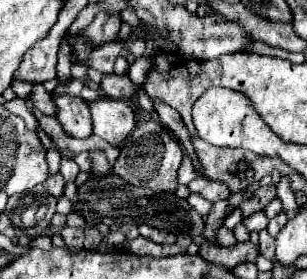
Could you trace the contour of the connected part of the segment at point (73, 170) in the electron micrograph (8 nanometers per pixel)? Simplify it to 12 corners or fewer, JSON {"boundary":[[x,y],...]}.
{"boundary":[[71,159],[61,161],[65,181],[75,181],[79,167]]}

